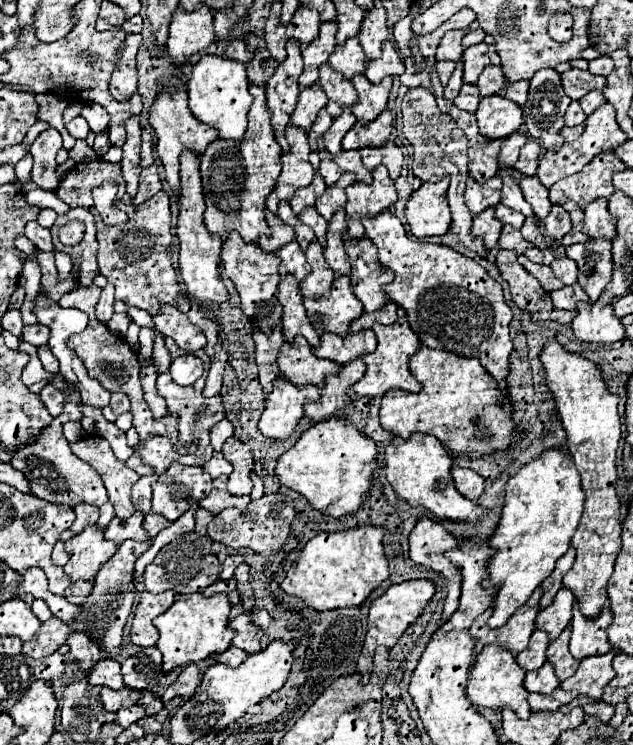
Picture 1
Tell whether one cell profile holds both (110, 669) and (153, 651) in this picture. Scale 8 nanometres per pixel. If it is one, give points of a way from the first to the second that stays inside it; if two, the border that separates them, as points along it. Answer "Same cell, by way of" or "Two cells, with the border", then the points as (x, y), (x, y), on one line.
Two cells, with the border (120, 661), (122, 666), (122, 675), (125, 687)

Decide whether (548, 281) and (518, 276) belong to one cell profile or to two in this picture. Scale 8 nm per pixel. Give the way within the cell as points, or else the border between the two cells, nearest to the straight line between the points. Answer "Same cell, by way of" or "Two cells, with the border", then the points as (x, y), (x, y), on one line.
Two cells, with the border (518, 255), (519, 264), (522, 264), (523, 268), (527, 269), (527, 272), (530, 272), (537, 278), (539, 284), (550, 293)

